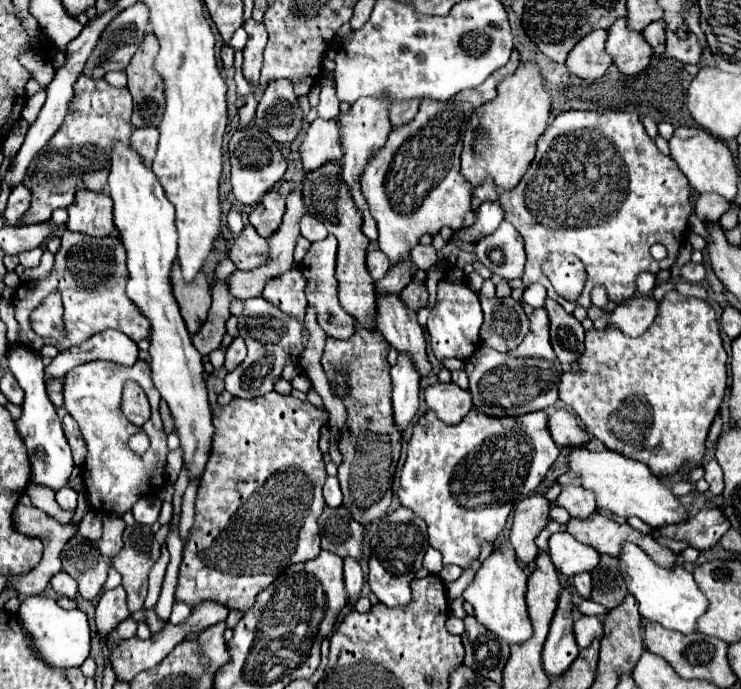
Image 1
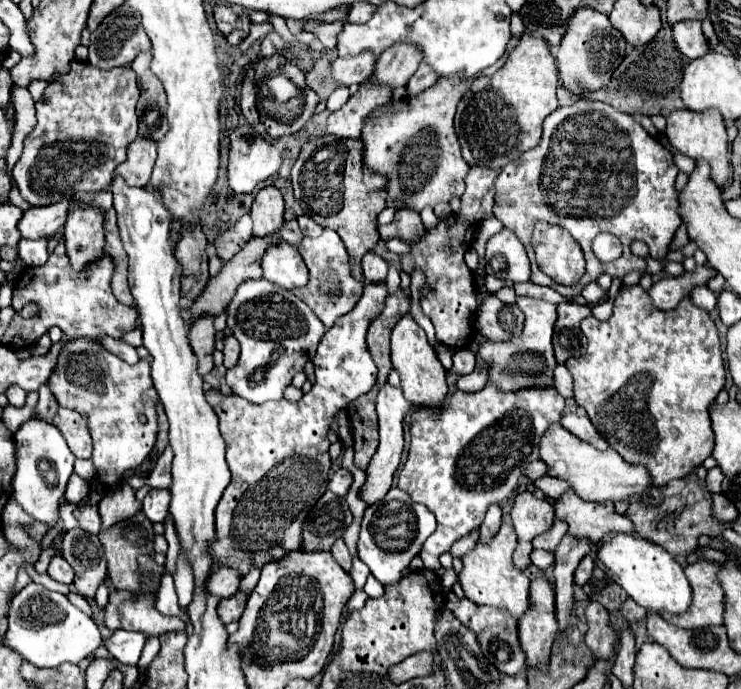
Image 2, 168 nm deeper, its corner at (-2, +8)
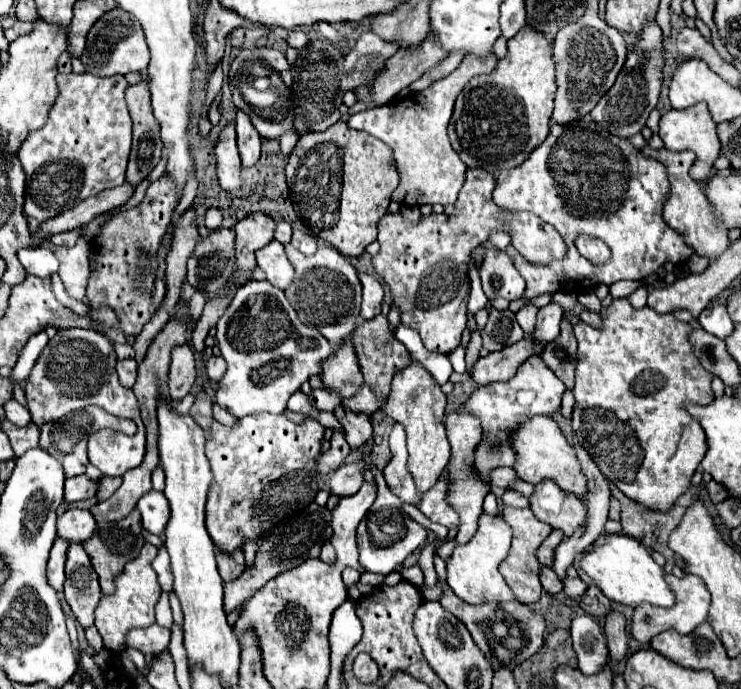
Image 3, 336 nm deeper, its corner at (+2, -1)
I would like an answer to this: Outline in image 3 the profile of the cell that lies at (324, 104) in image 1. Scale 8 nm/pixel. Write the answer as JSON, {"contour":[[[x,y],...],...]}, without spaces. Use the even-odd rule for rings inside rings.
{"contour":[[[364,32],[358,42],[354,44],[354,48],[348,52],[346,56],[346,72],[354,70],[354,64],[360,56],[366,56],[366,54],[374,54],[374,56],[382,56],[384,60],[388,60],[390,56],[394,56],[394,52],[398,50],[398,46],[394,42],[388,42],[388,40],[382,40],[378,38],[378,34],[374,32]]]}

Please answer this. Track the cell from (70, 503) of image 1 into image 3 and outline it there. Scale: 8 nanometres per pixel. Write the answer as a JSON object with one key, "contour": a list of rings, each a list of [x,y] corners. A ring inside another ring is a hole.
{"contour":[[[86,474],[68,478],[64,484],[64,500],[66,502],[78,502],[78,500],[86,500],[92,498],[98,490],[98,482],[90,480]]]}

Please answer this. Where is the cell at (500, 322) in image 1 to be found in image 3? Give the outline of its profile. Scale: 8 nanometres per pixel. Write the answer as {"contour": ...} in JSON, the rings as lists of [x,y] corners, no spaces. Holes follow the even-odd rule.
{"contour":[[[490,310],[490,318],[486,322],[486,326],[480,330],[482,336],[482,346],[488,352],[498,352],[504,346],[510,346],[514,342],[518,342],[524,332],[518,326],[514,314],[510,310]]]}

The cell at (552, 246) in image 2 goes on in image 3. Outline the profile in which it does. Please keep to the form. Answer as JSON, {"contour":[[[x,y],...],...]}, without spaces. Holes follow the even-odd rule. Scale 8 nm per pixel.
{"contour":[[[470,168],[456,200],[456,210],[450,216],[432,212],[418,222],[410,222],[402,214],[384,214],[378,220],[380,252],[372,256],[372,266],[388,284],[392,304],[400,308],[402,324],[416,330],[430,352],[450,354],[460,346],[466,328],[466,302],[470,296],[468,262],[472,250],[484,244],[492,232],[508,232],[518,252],[532,262],[546,264],[566,254],[560,234],[536,214],[514,214],[496,206],[492,200],[494,186],[492,174]]]}

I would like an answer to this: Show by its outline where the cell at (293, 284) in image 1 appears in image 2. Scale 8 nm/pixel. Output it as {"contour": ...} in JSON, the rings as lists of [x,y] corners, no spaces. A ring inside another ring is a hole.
{"contour":[[[286,241],[272,245],[262,257],[264,277],[280,287],[294,291],[308,283],[308,269],[300,257],[300,253]]]}

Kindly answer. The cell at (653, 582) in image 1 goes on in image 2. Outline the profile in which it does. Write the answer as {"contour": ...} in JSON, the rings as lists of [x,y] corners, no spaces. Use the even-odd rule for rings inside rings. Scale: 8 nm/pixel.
{"contour":[[[608,533],[602,539],[602,545],[598,549],[598,561],[606,567],[606,573],[644,609],[652,609],[654,613],[670,613],[670,615],[682,615],[690,609],[692,603],[692,587],[684,575],[684,567],[660,545],[654,545],[652,541],[646,541],[642,537],[626,535],[626,533]]]}

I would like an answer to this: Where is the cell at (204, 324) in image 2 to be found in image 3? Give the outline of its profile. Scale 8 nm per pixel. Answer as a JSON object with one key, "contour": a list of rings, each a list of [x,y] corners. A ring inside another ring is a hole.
{"contour":[[[174,348],[172,350],[172,364],[170,364],[170,374],[168,374],[168,386],[170,386],[170,396],[174,402],[182,400],[196,378],[196,368],[194,368],[194,354],[190,348]]]}

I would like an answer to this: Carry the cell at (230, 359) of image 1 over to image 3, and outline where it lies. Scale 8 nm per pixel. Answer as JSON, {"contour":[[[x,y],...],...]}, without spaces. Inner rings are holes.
{"contour":[[[212,356],[206,360],[206,374],[212,382],[220,382],[226,372],[226,362],[222,356]]]}

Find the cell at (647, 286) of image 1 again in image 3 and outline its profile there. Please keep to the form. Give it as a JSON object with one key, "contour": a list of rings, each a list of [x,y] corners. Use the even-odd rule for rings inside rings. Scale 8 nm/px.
{"contour":[[[645,287],[638,288],[634,294],[628,296],[628,302],[634,306],[634,308],[644,308],[647,303],[648,292]]]}

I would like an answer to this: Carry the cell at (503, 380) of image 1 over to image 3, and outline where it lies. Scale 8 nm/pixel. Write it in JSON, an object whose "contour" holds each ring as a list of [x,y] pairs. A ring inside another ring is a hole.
{"contour":[[[556,302],[546,304],[538,312],[538,324],[536,324],[536,330],[534,330],[532,336],[538,342],[544,342],[544,344],[550,342],[550,340],[554,340],[554,338],[558,338],[562,318],[564,318],[564,310],[562,310],[560,304],[556,304]]]}

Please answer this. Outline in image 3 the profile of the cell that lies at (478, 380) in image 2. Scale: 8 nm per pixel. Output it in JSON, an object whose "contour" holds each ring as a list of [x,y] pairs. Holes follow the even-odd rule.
{"contour":[[[524,336],[522,340],[514,342],[512,346],[506,346],[500,352],[492,352],[492,354],[480,358],[472,370],[472,378],[480,386],[486,386],[486,384],[496,382],[496,380],[510,380],[516,374],[518,366],[526,358],[540,354],[542,348],[544,346],[540,342],[534,342],[532,338]]]}

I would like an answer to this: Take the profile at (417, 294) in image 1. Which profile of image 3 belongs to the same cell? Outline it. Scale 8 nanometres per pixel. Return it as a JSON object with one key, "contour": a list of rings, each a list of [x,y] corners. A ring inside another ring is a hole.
{"contour":[[[376,316],[372,318],[370,322],[362,322],[354,332],[352,332],[352,344],[354,344],[354,352],[356,352],[356,358],[358,358],[358,366],[360,366],[360,372],[364,376],[364,382],[360,386],[360,390],[346,402],[342,402],[344,408],[352,410],[352,412],[366,412],[366,414],[372,414],[376,412],[382,402],[386,400],[386,396],[390,394],[390,384],[392,384],[392,378],[396,372],[404,370],[408,364],[410,364],[410,354],[406,350],[404,344],[400,344],[392,332],[390,332],[390,326],[388,326],[388,320],[386,316]]]}

